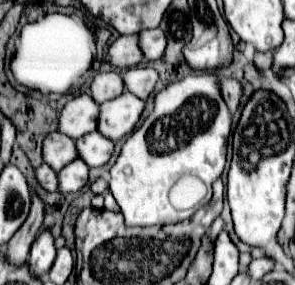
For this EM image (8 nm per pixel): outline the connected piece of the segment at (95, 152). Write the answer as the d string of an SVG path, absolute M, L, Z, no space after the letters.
M97 131L83 135L81 139L75 141L77 147L77 157L81 161L85 161L89 167L101 167L109 161L111 153L113 153L113 141L105 139L103 135L99 135Z

